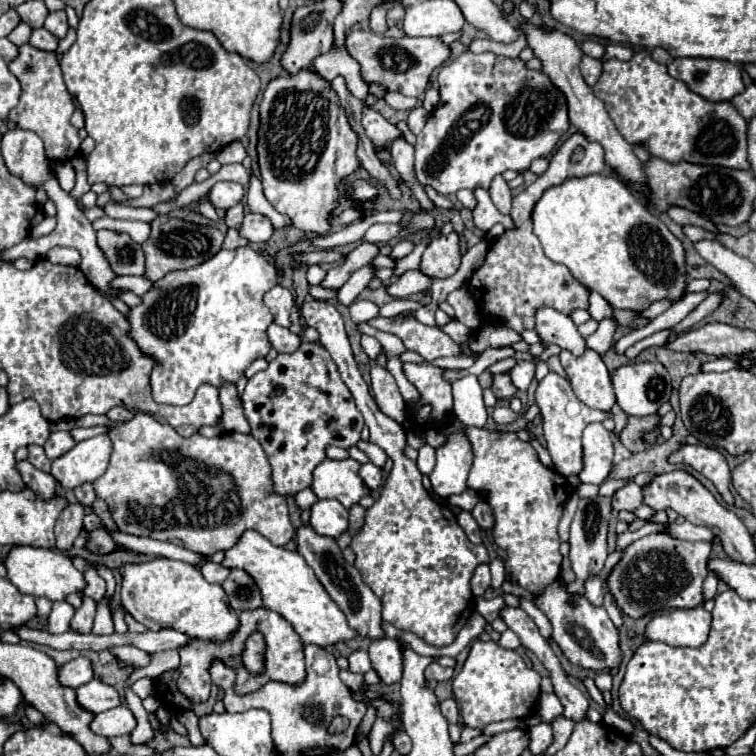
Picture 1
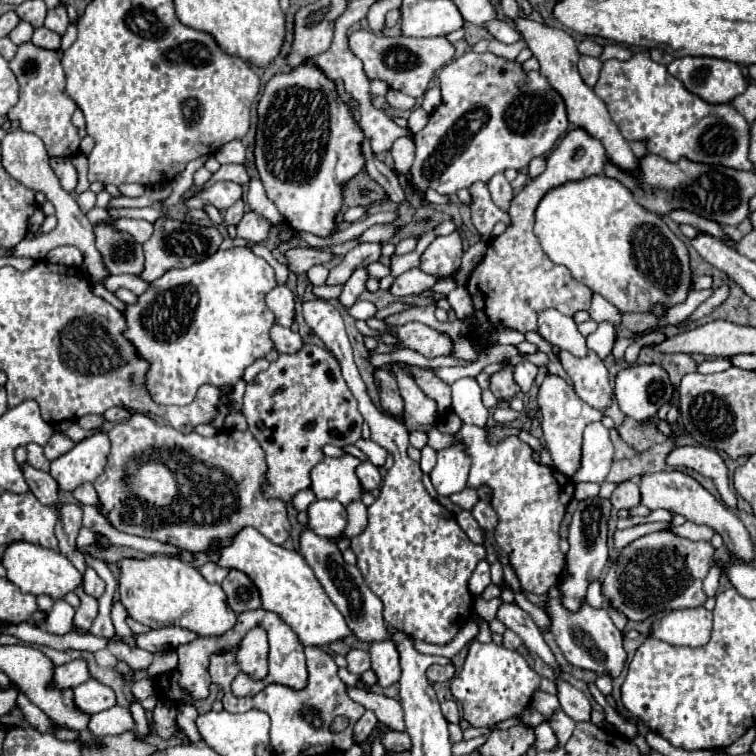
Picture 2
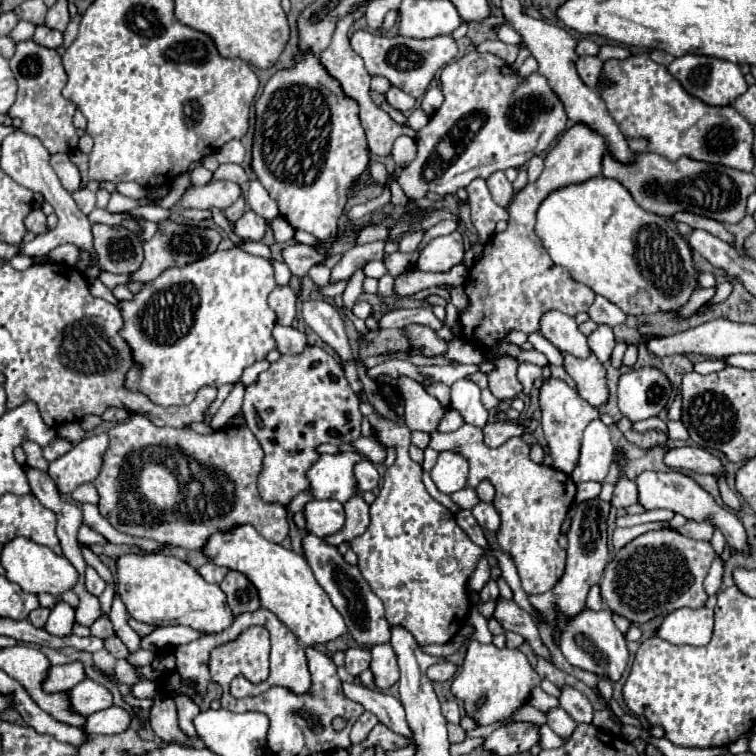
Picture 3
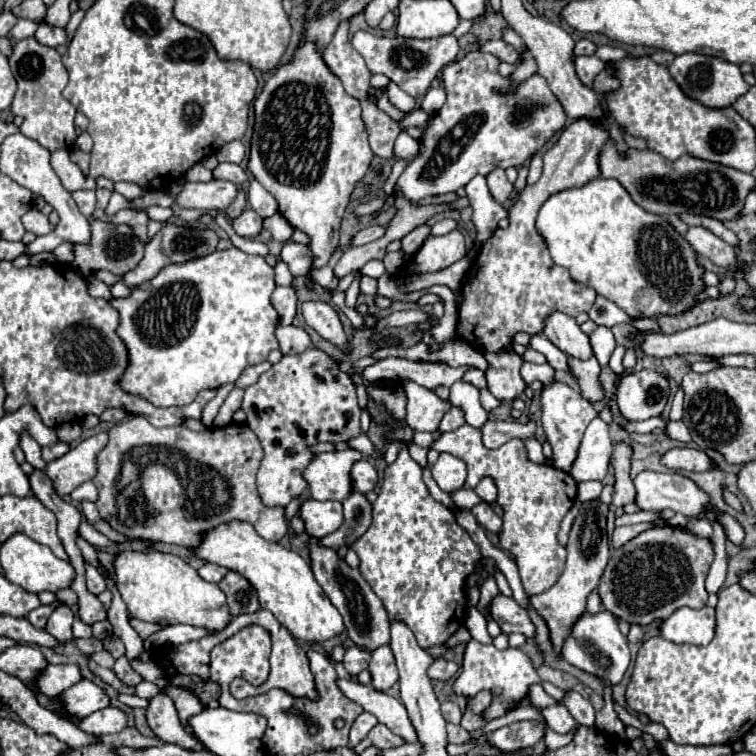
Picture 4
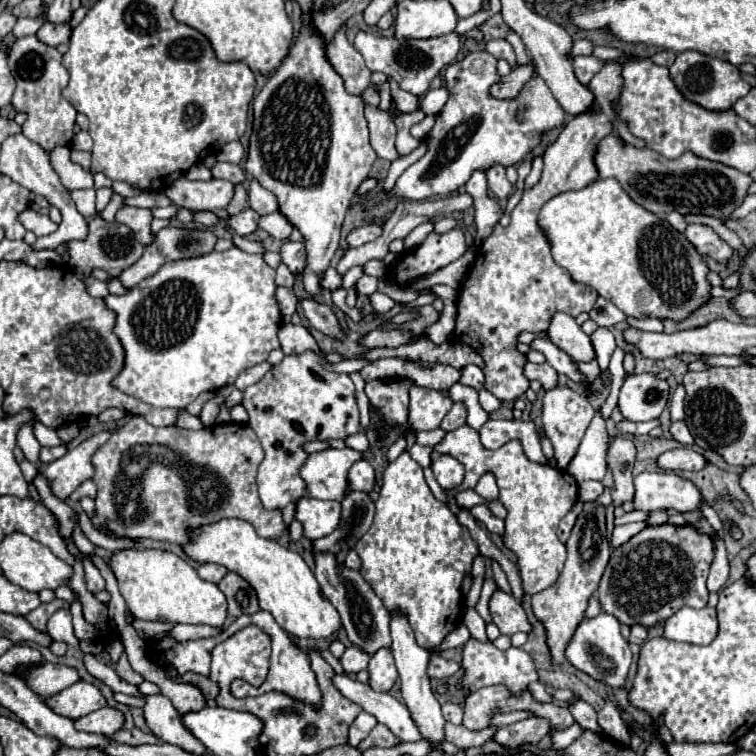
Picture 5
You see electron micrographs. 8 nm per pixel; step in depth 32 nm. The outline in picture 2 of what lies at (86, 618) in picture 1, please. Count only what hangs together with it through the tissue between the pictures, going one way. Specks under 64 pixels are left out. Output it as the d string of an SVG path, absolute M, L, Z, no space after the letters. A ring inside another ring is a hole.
M78 588L76 594L80 596L82 604L80 604L80 608L76 610L76 616L74 616L74 628L90 630L96 614L98 614L98 600L92 598L92 596L86 596L86 592L82 588Z

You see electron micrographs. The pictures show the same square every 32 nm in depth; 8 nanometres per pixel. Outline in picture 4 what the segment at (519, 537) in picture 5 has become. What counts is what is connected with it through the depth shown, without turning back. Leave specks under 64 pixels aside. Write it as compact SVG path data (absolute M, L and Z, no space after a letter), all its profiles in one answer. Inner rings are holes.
M468 424L454 432L440 434L432 446L436 452L446 450L462 458L468 466L468 478L463 488L476 488L480 478L490 476L498 488L496 504L504 510L500 546L510 550L520 570L520 578L526 594L540 594L556 584L560 572L564 572L566 550L558 544L558 528L566 512L572 508L576 498L576 482L568 472L552 468L548 464L534 464L528 460L524 442L514 438L496 450L488 450L482 444L482 432Z

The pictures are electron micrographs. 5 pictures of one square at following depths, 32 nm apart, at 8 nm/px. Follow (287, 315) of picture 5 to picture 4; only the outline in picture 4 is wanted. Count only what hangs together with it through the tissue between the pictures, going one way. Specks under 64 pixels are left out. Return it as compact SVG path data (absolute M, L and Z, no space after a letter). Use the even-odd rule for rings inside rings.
M276 286L272 292L272 306L278 312L280 324L292 324L296 316L296 292L290 286Z

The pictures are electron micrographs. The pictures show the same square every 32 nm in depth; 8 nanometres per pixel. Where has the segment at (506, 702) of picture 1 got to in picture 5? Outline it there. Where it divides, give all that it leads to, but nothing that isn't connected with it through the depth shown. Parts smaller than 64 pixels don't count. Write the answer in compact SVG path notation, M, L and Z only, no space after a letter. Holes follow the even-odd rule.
M470 638L464 644L464 680L462 680L462 690L464 692L476 692L484 686L494 686L494 684L502 684L508 688L508 692L512 694L520 694L528 688L530 682L538 680L534 662L530 658L528 652L524 652L522 648L508 648L508 650L498 650L492 642L478 642L474 638Z

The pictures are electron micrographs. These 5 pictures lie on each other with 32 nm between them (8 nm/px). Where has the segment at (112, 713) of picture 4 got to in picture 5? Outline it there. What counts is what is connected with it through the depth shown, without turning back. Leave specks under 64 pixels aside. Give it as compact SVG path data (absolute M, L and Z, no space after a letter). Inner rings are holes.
M100 708L88 716L82 716L78 720L74 720L74 726L82 732L94 732L94 734L104 734L104 736L112 736L114 732L122 730L124 726L124 714L116 708Z

